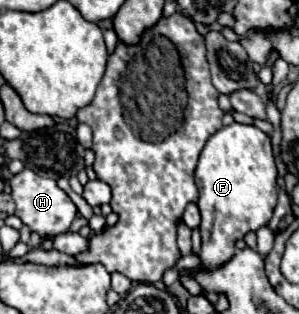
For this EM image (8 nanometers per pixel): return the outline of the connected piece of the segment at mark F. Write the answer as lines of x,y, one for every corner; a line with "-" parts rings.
238,122
224,126
206,142
194,174
200,190
198,208
202,214
200,258
204,266
218,268
232,258
236,240
244,238
250,230
256,232
266,226
272,218
278,198
278,170
272,156
270,136
256,126
244,126

